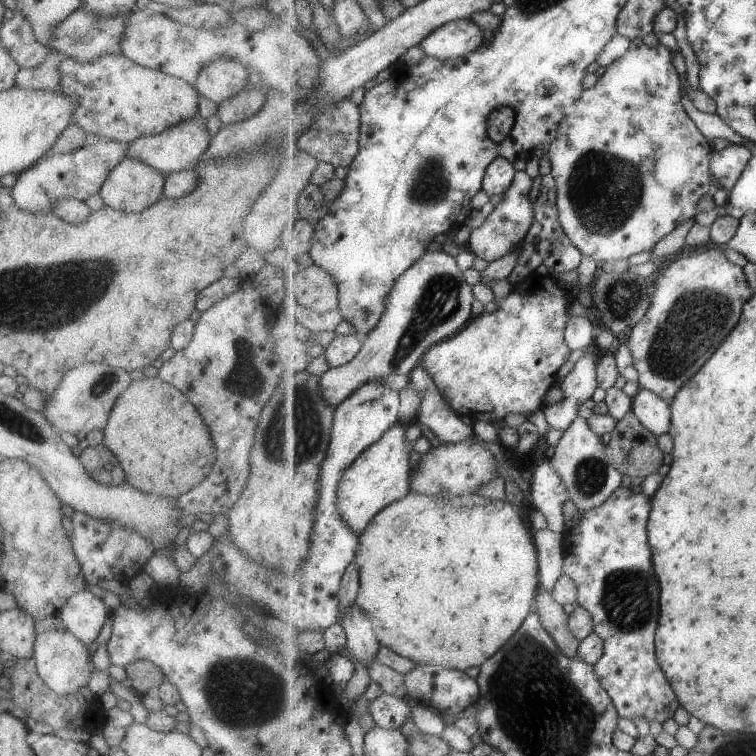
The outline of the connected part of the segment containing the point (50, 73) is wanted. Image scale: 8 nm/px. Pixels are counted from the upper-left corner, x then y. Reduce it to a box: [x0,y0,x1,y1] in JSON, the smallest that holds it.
[15,50,65,90]

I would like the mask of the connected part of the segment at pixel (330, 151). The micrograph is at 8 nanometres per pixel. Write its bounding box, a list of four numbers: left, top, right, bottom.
[295,98,362,167]

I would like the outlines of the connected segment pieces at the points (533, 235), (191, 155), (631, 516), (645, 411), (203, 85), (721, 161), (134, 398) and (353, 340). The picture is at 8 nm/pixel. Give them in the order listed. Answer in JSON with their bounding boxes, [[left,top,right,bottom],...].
[[508,173,583,286],[125,114,210,177],[564,485,681,722],[632,388,672,437],[191,56,250,105],[712,145,754,194],[78,377,215,499],[320,334,362,367]]

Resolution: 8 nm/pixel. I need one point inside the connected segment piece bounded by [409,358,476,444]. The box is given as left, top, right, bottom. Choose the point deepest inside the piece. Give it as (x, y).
(436, 413)

